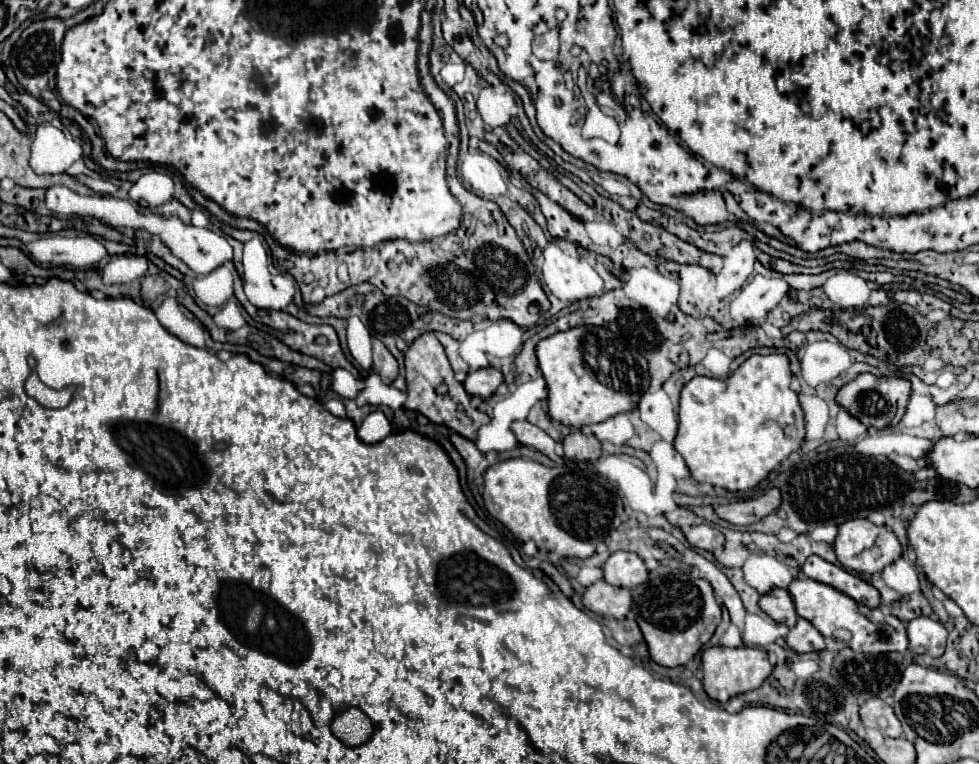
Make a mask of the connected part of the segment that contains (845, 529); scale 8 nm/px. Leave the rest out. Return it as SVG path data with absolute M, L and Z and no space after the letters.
M848 519L838 527L838 535L834 541L834 553L838 557L838 561L852 571L860 571L860 573L878 573L882 571L886 565L890 565L892 561L896 561L902 553L900 541L894 535L892 529L888 529L886 525L878 527L868 519Z

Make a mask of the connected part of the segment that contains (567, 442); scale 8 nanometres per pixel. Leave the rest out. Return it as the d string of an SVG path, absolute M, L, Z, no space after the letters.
M572 433L564 437L564 457L572 461L594 461L600 457L600 441L594 435Z

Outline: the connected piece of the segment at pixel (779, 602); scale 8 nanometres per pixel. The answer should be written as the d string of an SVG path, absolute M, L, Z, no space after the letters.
M774 587L772 591L764 593L758 601L760 609L764 613L768 613L774 621L778 623L786 623L786 627L794 627L798 621L798 615L794 611L794 603L790 599L790 593L786 589Z

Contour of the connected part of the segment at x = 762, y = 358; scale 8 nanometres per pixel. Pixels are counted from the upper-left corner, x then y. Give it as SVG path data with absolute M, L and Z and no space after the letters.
M784 353L752 355L732 375L724 379L694 377L682 389L680 397L680 423L674 439L676 451L686 459L692 477L698 483L712 483L728 491L746 491L760 483L782 459L798 451L804 443L804 411L798 395L790 387L792 371Z

